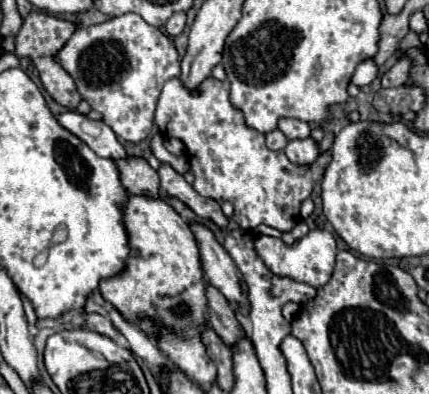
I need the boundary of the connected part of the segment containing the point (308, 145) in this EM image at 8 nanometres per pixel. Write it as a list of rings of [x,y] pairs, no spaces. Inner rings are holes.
[[[295,139],[295,141],[289,141],[287,147],[285,147],[285,155],[289,157],[291,163],[295,165],[309,165],[317,159],[319,155],[319,147],[313,143],[313,139]]]

